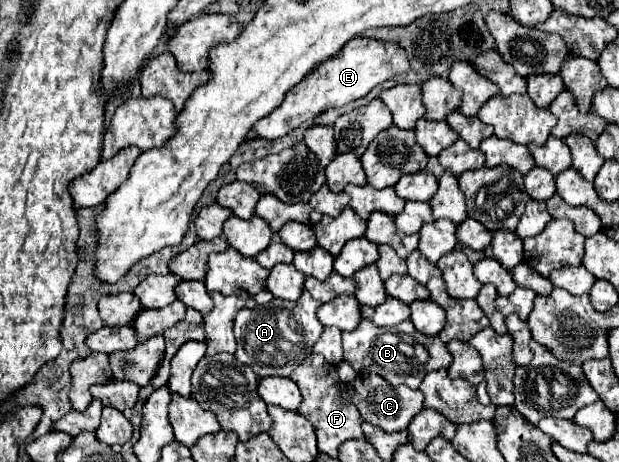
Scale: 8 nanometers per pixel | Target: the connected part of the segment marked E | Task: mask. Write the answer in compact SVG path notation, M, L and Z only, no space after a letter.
M357 36L351 42L347 42L343 50L337 52L337 56L321 62L317 70L309 72L297 86L293 86L293 90L285 94L281 106L275 108L261 122L257 122L253 130L257 132L257 136L267 140L281 138L291 130L295 130L299 124L313 120L317 114L335 106L345 106L349 102L355 102L367 96L375 86L383 84L385 80L407 72L409 72L409 58L405 54L405 48L401 48L401 44Z

